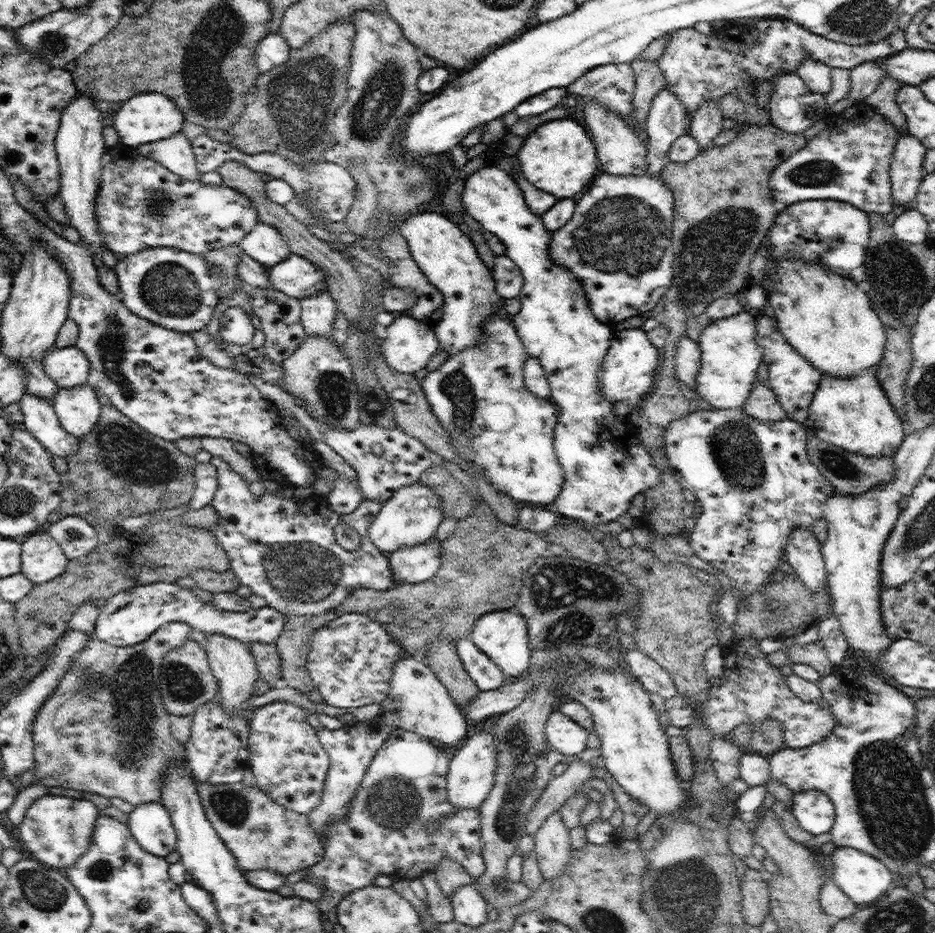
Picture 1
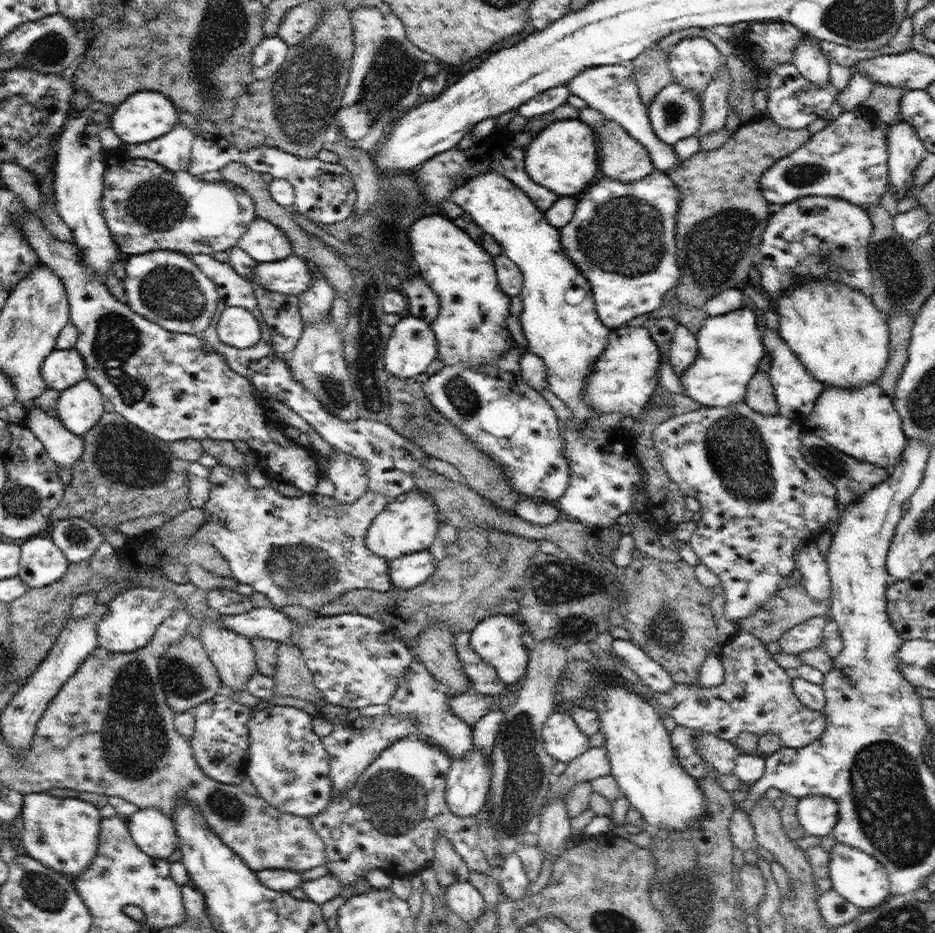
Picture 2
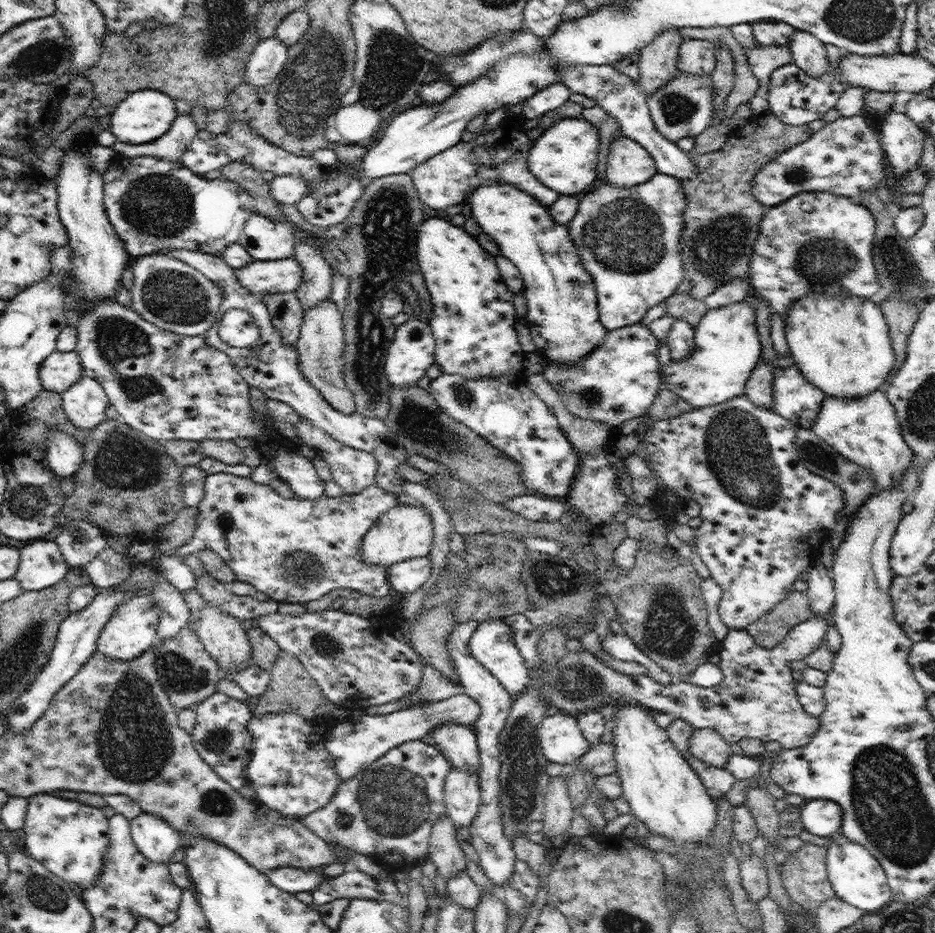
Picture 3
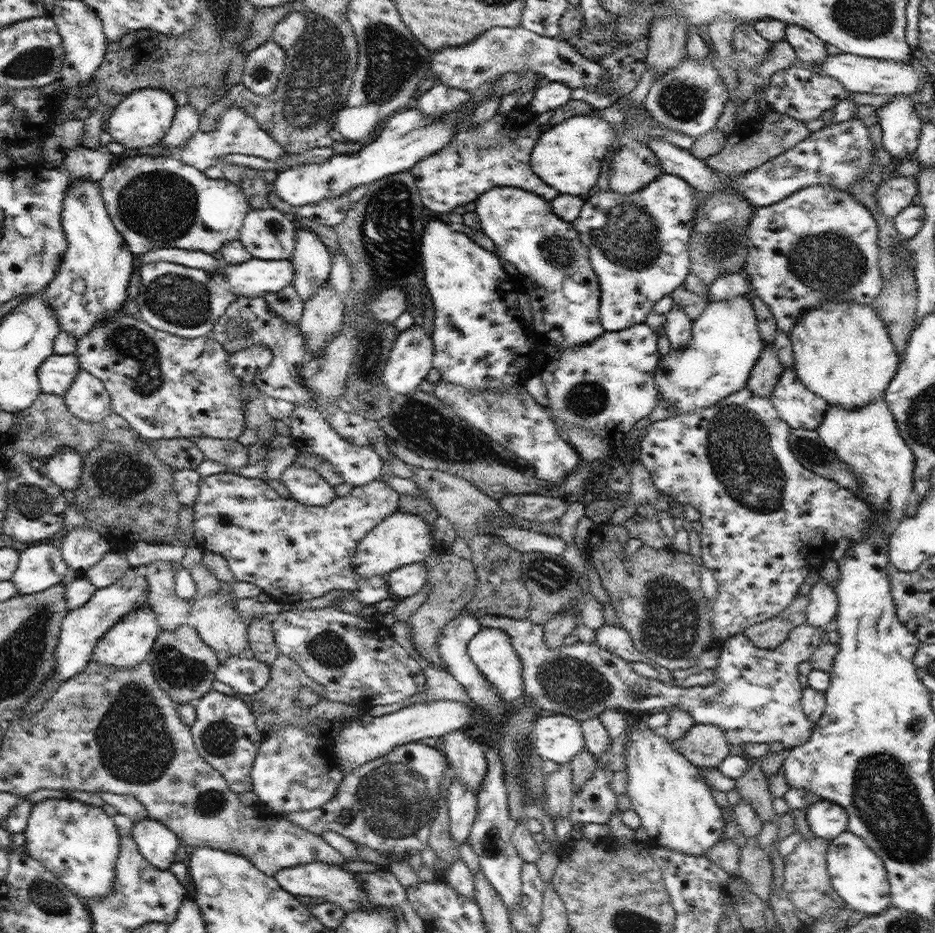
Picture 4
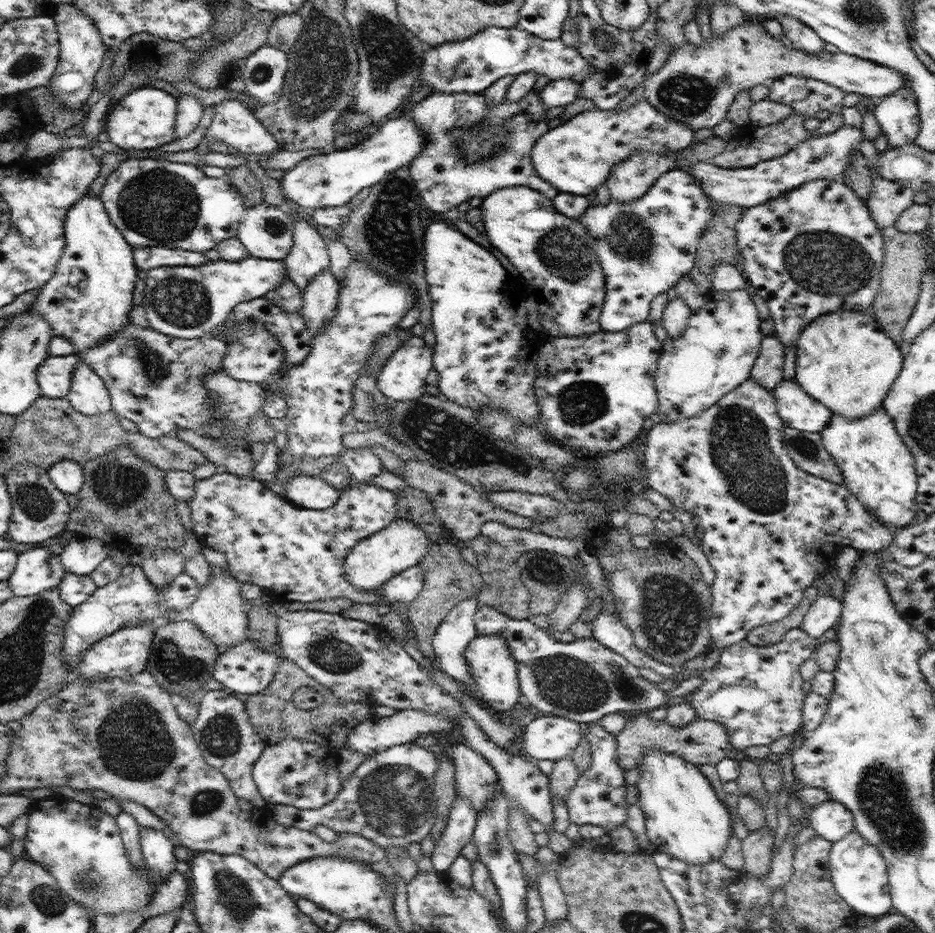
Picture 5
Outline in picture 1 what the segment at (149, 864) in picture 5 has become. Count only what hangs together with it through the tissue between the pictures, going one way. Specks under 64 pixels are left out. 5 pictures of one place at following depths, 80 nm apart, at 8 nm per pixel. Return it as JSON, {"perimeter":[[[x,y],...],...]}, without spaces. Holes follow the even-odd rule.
{"perimeter":[[[47,793],[34,800],[26,810],[25,817],[19,824],[19,840],[26,844],[26,848],[37,861],[64,871],[74,866],[80,856],[86,854],[100,813],[90,800]],[[161,802],[135,806],[127,825],[142,850],[160,857],[176,851],[177,834],[170,813]]]}

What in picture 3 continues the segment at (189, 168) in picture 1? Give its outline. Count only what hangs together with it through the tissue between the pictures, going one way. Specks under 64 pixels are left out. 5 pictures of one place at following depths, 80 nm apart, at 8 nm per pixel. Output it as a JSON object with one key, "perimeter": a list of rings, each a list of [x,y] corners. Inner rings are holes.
{"perimeter":[[[192,114],[179,115],[168,132],[156,141],[147,144],[132,145],[116,141],[111,147],[116,155],[124,157],[155,156],[158,160],[166,162],[180,162],[182,153],[193,143],[199,133]]]}

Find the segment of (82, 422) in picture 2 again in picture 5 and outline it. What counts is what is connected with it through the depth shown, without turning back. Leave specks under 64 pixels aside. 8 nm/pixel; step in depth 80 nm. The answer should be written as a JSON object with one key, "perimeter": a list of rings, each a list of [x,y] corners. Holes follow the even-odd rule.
{"perimeter":[[[84,361],[78,362],[73,370],[67,399],[76,411],[85,415],[105,413],[111,409],[108,389],[94,369]]]}

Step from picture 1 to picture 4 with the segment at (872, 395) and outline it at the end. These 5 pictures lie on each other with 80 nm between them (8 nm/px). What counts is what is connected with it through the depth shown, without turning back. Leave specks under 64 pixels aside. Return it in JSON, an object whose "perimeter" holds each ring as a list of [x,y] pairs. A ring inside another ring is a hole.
{"perimeter":[[[884,398],[854,410],[829,405],[816,432],[842,462],[853,468],[858,484],[862,484],[861,496],[870,507],[883,510],[894,525],[907,516],[908,496],[914,489],[915,456],[900,436]]]}

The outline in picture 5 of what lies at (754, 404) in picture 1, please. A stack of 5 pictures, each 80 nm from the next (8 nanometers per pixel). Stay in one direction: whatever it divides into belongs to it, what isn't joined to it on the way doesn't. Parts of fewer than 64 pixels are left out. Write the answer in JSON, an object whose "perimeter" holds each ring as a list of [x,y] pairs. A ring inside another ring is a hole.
{"perimeter":[[[775,335],[762,337],[759,357],[752,367],[750,378],[758,386],[773,391],[784,380],[784,347]]]}

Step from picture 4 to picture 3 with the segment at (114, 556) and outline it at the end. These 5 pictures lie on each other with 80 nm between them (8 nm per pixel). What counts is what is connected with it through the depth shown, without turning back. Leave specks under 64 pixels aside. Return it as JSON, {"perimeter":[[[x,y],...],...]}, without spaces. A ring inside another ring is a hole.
{"perimeter":[[[107,546],[85,566],[85,570],[94,587],[106,590],[126,581],[133,571],[133,566],[127,555]]]}

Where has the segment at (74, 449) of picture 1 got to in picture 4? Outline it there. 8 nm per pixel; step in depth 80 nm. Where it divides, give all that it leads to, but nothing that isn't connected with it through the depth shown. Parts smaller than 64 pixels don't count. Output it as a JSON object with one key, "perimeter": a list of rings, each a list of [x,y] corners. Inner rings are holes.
{"perimeter":[[[63,446],[54,456],[45,461],[47,475],[61,490],[72,490],[80,484],[83,457],[73,448]]]}

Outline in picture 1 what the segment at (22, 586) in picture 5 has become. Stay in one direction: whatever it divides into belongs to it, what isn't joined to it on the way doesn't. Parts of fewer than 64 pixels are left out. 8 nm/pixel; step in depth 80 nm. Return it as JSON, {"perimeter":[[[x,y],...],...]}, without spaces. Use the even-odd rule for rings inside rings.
{"perimeter":[[[34,532],[21,543],[21,573],[34,585],[54,580],[67,567],[69,558],[45,532]]]}

